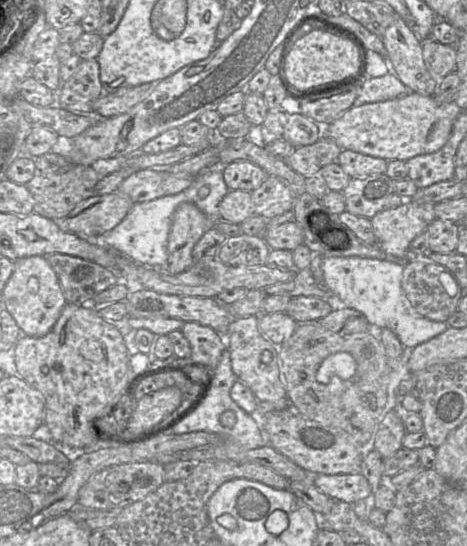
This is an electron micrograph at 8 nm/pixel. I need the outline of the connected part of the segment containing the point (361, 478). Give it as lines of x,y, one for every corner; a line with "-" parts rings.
360,472
351,474
313,475
313,483
322,493
335,499
353,504
365,500
374,493
367,478

